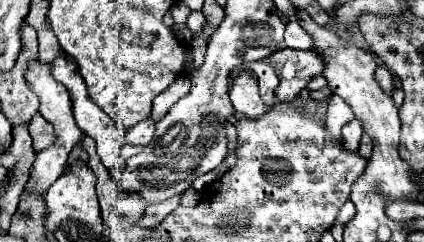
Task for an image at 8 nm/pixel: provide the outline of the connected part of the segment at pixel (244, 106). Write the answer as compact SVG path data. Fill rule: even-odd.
M248 71L240 73L234 79L234 85L230 89L230 101L234 109L246 119L260 119L266 113L266 105L262 103L258 93L258 81Z

